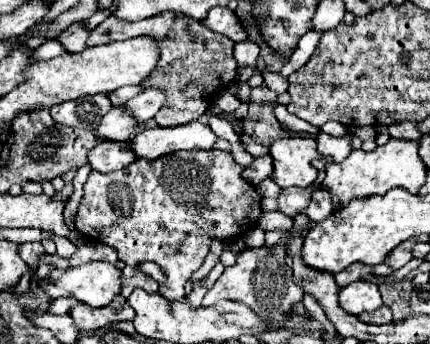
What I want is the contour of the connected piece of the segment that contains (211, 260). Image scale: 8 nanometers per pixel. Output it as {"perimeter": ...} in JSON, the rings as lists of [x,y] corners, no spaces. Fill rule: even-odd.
{"perimeter":[[[209,252],[206,256],[205,262],[202,264],[199,270],[192,274],[190,281],[196,282],[203,279],[212,270],[212,268],[220,261],[219,257]]]}

